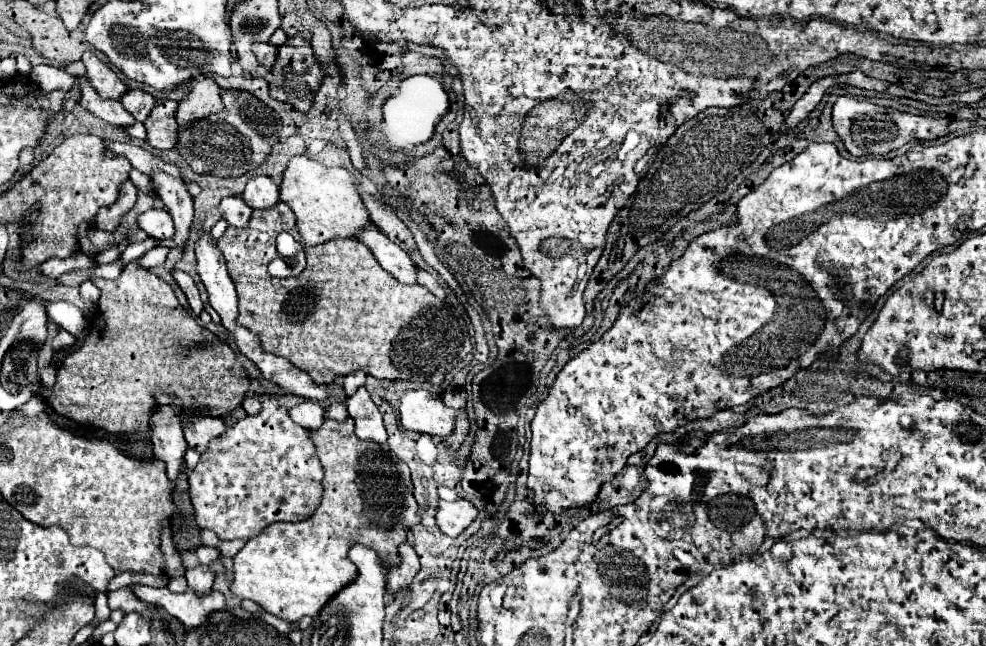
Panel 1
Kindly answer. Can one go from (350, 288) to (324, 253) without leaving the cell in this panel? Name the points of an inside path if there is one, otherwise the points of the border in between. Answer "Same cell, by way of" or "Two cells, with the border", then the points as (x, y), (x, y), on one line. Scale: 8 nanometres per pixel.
Same cell, by way of (338, 269)

